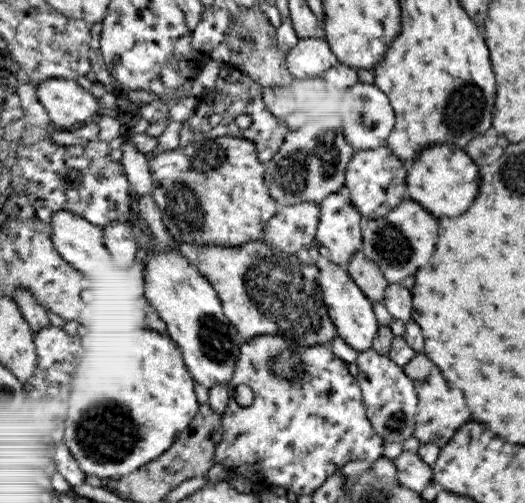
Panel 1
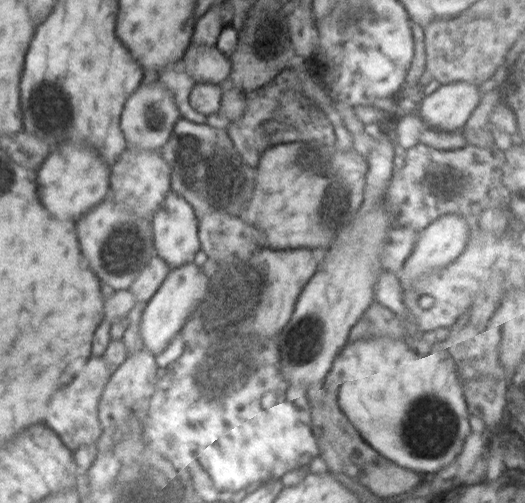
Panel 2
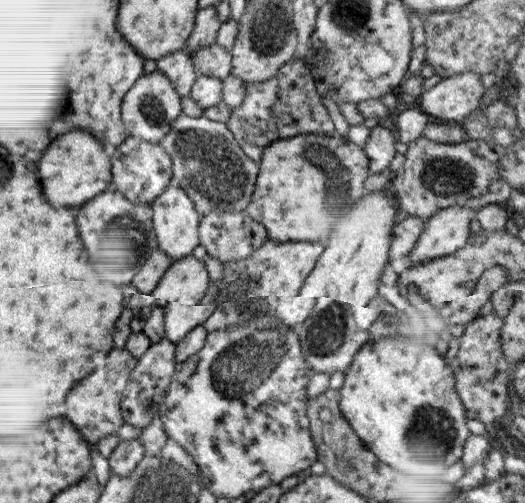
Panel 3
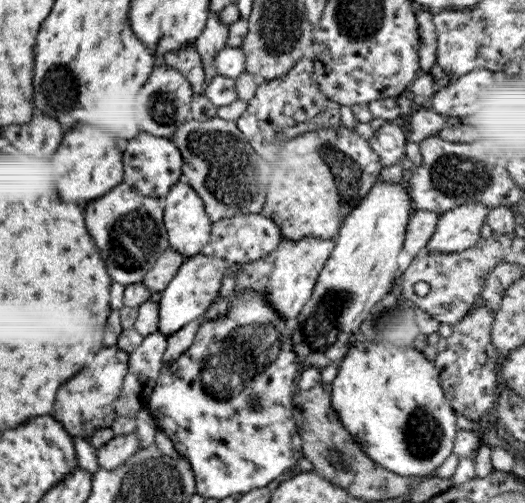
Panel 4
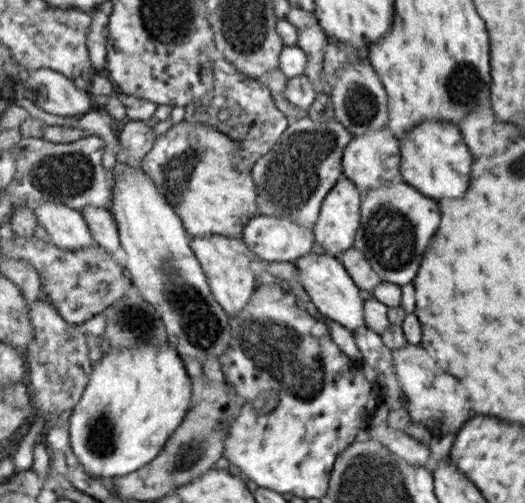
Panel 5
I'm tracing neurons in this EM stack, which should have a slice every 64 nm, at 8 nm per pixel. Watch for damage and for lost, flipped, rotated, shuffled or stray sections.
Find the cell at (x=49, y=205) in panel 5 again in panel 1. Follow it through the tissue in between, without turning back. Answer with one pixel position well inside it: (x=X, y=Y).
(x=82, y=245)

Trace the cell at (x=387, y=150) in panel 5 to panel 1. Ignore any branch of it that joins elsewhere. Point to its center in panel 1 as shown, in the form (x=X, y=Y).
(x=375, y=181)

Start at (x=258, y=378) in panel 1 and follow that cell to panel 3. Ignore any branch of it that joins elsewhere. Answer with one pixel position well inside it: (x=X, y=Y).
(x=237, y=406)

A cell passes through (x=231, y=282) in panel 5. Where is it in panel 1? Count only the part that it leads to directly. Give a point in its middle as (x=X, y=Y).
(x=262, y=292)

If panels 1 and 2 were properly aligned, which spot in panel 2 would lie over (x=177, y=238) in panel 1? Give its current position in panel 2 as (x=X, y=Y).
(x=337, y=243)

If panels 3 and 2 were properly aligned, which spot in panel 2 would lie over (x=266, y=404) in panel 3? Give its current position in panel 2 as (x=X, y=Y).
(x=246, y=409)

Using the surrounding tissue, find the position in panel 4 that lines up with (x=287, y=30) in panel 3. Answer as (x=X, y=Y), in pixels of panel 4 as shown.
(x=297, y=30)

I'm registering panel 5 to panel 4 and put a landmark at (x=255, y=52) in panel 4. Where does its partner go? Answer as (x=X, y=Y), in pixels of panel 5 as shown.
(x=269, y=52)

